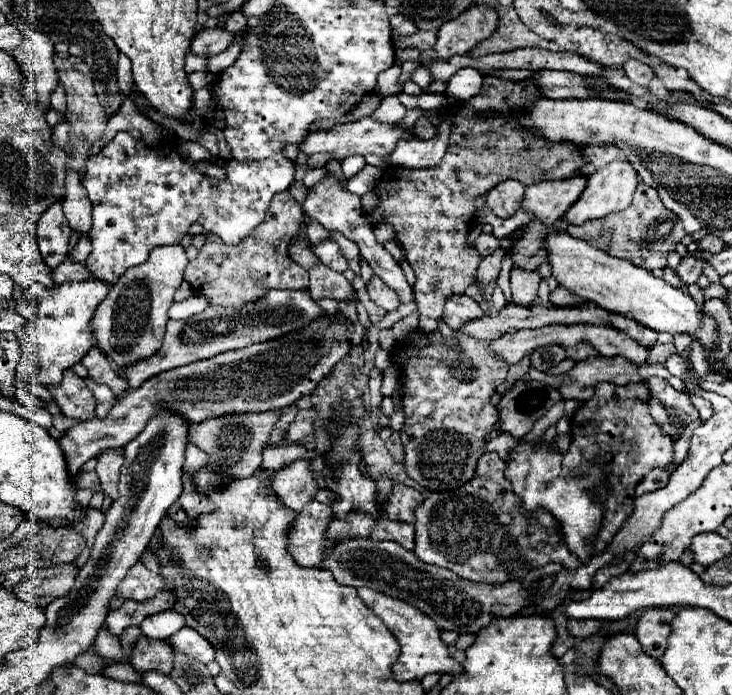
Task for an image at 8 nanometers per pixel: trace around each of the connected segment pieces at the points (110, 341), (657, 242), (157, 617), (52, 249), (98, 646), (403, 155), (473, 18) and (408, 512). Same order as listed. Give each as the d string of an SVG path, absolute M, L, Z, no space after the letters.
M181 244L159 246L151 250L145 264L139 264L111 288L107 298L97 306L93 316L93 336L103 354L119 368L129 366L141 358L147 358L159 350L169 320L167 310L173 304L173 294L183 282L183 272L189 264L185 248Z
M639 182L635 196L633 196L633 202L629 204L627 210L609 214L607 218L589 220L581 226L569 226L567 232L575 238L587 240L591 246L601 248L603 252L607 252L611 256L625 258L625 260L633 262L635 266L641 266L647 270L665 268L667 266L667 254L671 250L675 250L675 246L685 236L685 234L681 234L679 218L675 218L675 214L671 214L671 210L667 210L663 206L657 190L643 184L643 182Z
M165 610L165 612L153 614L151 618L145 618L141 622L143 634L147 638L159 638L159 640L169 638L171 634L175 634L183 626L185 626L185 618L183 618L183 614L179 614L175 610Z
M55 202L37 222L37 240L41 256L49 268L59 266L67 258L69 236L71 226L63 214L61 202Z
M105 624L103 628L99 630L97 634L97 640L95 640L95 650L107 658L119 658L119 654L123 654L123 648L119 646L119 638L113 636L113 634L107 634L105 630Z
M451 116L444 117L437 134L429 140L423 140L419 136L411 136L405 140L399 140L393 154L391 164L403 166L403 168L431 168L437 166L443 158L449 136L451 133Z
M471 6L455 20L445 22L437 30L435 52L441 60L467 54L473 46L493 34L497 28L497 12L491 6Z
M395 484L387 502L387 518L401 522L415 522L415 508L423 502L423 494L411 486Z

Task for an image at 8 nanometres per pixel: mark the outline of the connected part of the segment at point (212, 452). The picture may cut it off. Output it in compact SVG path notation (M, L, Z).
M247 412L247 414L229 414L221 418L211 418L201 424L189 426L189 442L193 442L197 448L209 454L211 458L211 470L213 472L199 472L197 476L189 478L183 476L183 494L179 498L179 504L189 516L197 516L203 512L213 512L215 506L211 506L201 492L207 490L211 484L225 484L233 478L247 478L255 474L255 470L261 466L261 450L263 444L269 440L269 434L279 420L281 412Z

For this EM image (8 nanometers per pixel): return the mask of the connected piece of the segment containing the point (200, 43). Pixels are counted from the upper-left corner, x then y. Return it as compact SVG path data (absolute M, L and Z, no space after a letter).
M203 28L195 34L193 42L191 42L191 52L195 52L197 56L205 56L211 58L219 52L223 52L233 40L233 34L229 34L223 28Z

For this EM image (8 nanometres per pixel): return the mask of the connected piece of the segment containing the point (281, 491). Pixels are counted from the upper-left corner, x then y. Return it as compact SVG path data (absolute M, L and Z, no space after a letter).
M301 458L277 470L273 490L287 508L299 512L307 502L313 500L313 496L319 490L317 480L311 472L311 462L307 458Z

